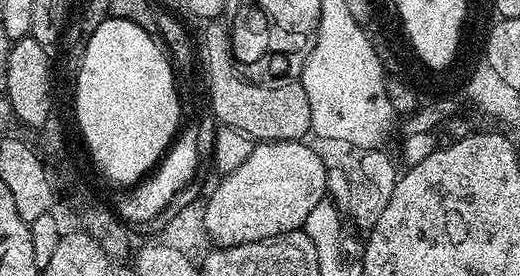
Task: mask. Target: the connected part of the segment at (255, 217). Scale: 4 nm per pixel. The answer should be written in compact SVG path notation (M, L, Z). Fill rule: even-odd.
M265 141L256 144L255 149L237 167L237 171L226 174L223 182L206 198L205 227L208 238L216 246L240 245L269 239L273 235L288 233L294 229L303 229L309 219L309 211L324 200L327 193L325 163L314 153L310 144L298 141Z

